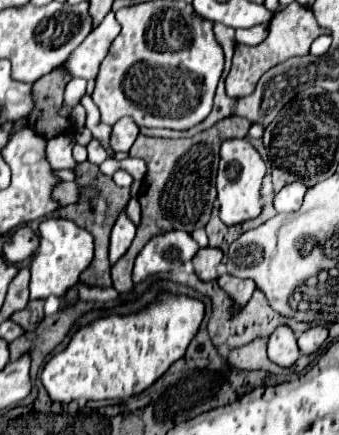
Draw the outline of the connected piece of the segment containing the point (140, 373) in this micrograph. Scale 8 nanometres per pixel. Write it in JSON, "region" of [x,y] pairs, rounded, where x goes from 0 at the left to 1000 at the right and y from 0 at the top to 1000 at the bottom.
{"region":[[[475,676],[457,699],[440,708],[416,713],[410,722],[392,726],[327,726],[327,731],[298,731],[280,736],[274,745],[239,754],[198,805],[162,814],[127,846],[121,855],[121,878],[139,892],[145,910],[156,910],[162,924],[215,924],[215,920],[375,920],[386,910],[416,906],[434,897],[457,874],[469,874],[499,841],[528,828],[563,777],[575,772],[593,736],[605,722],[605,703],[587,690],[552,685],[552,680],[499,680]]]}

